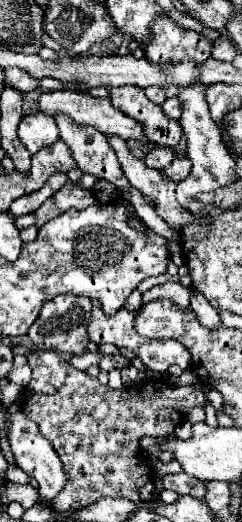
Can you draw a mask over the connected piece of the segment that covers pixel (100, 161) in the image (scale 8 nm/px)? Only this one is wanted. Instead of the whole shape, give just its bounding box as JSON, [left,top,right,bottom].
[54,115,134,199]

